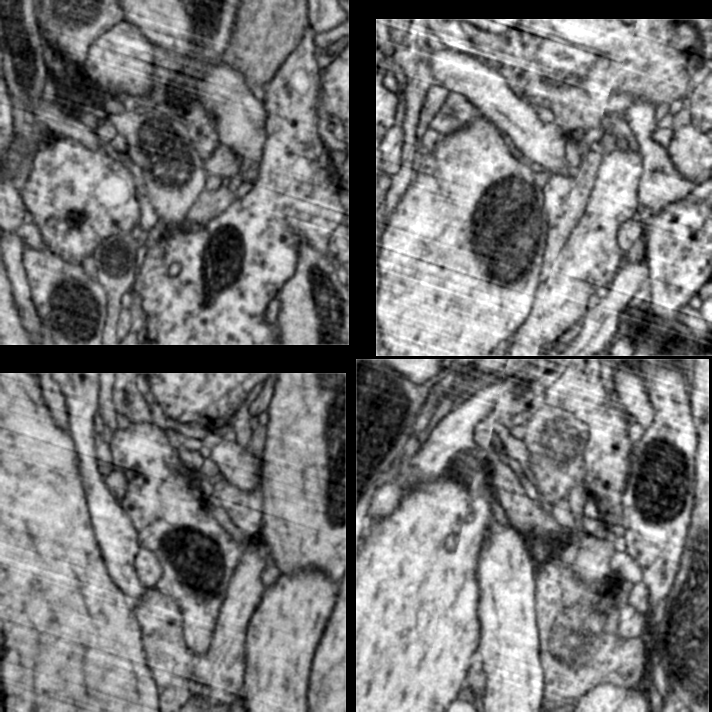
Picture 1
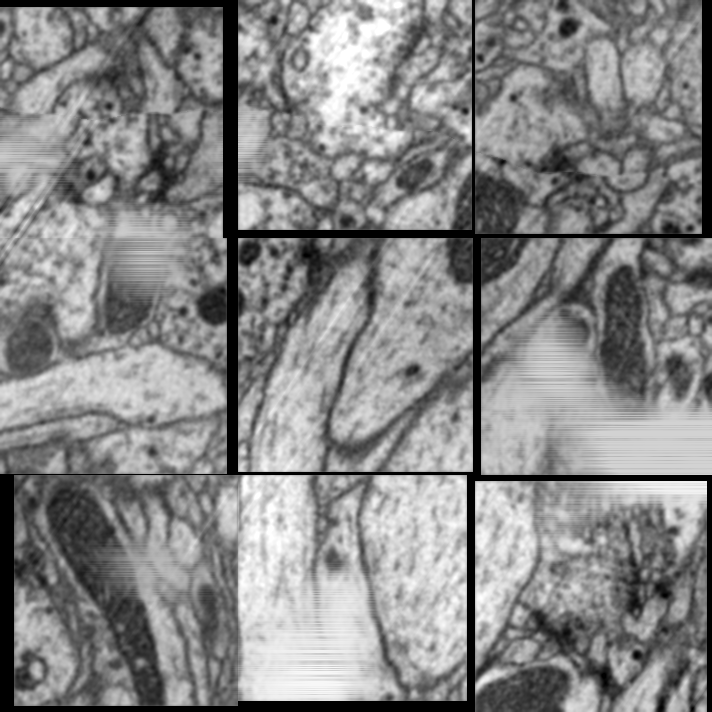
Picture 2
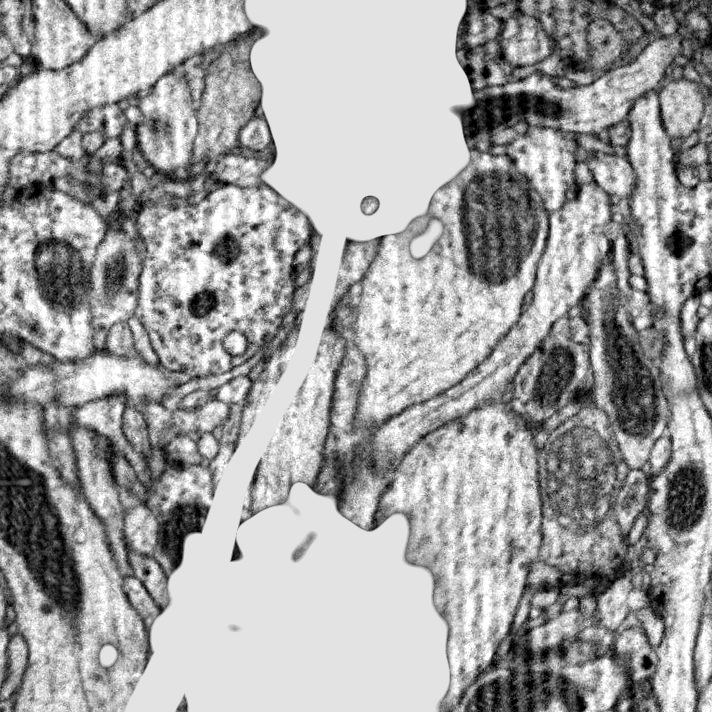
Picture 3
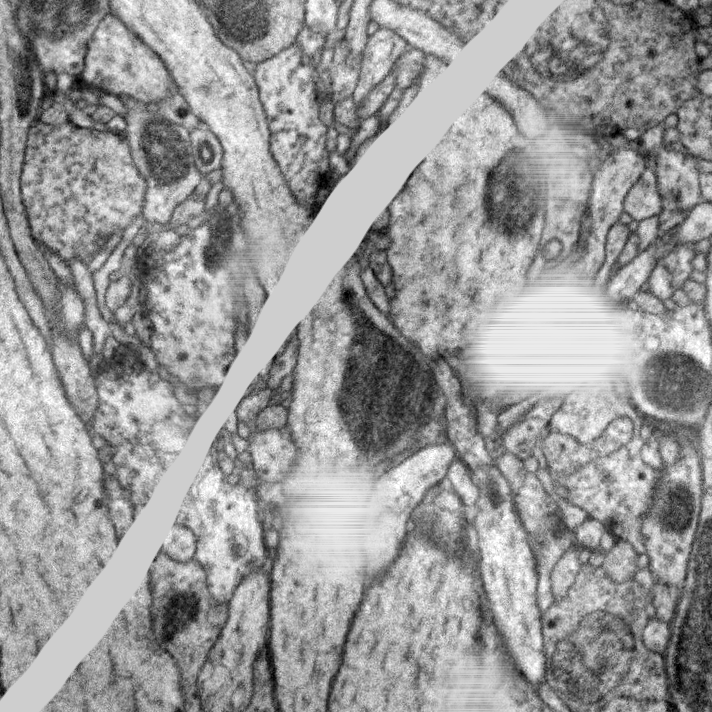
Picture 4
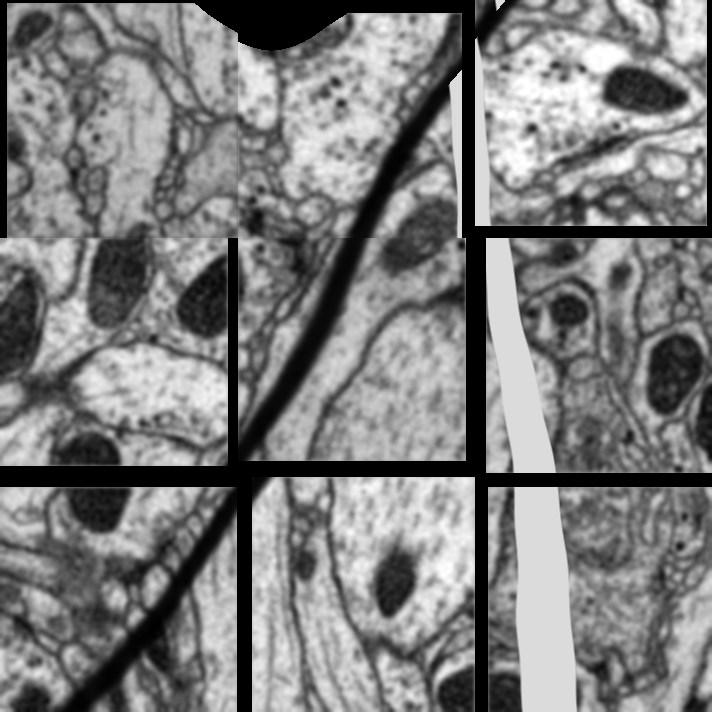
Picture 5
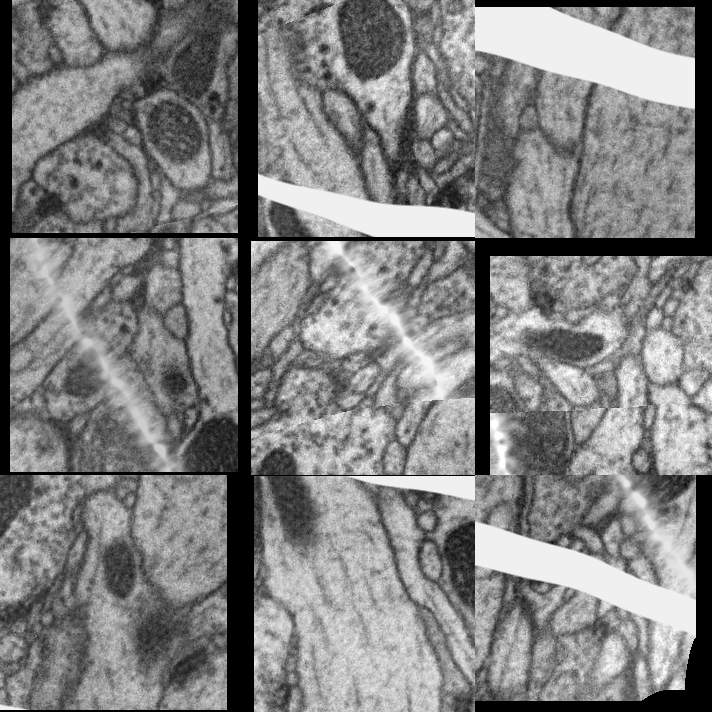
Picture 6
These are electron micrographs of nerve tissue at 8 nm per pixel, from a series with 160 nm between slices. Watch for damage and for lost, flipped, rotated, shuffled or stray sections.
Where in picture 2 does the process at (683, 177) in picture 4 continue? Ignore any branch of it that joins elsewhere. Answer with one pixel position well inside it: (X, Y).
(645, 69)

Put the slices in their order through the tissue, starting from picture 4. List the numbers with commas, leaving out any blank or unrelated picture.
4, 1, 6, 3, 2, 5

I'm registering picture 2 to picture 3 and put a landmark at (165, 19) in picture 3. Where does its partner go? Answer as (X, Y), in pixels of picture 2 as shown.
(148, 28)

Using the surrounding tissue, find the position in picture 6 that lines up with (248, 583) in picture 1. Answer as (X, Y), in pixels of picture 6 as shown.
(497, 117)

